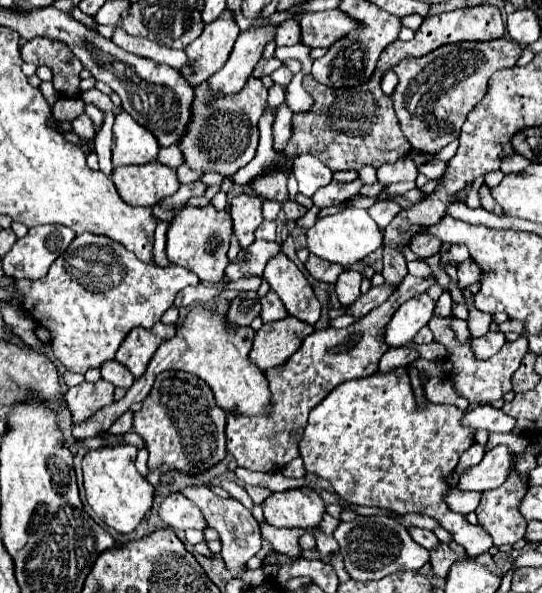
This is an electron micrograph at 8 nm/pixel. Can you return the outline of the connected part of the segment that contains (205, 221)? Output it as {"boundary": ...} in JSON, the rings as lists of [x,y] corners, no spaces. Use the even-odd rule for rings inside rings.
{"boundary":[[[212,204],[206,208],[186,206],[182,208],[170,228],[168,228],[168,242],[166,242],[166,258],[182,268],[192,270],[204,284],[216,284],[224,278],[224,270],[228,266],[228,246],[232,238],[232,218],[226,210],[216,210]]]}

